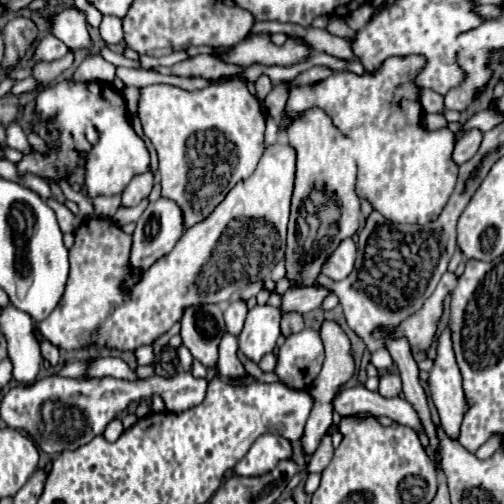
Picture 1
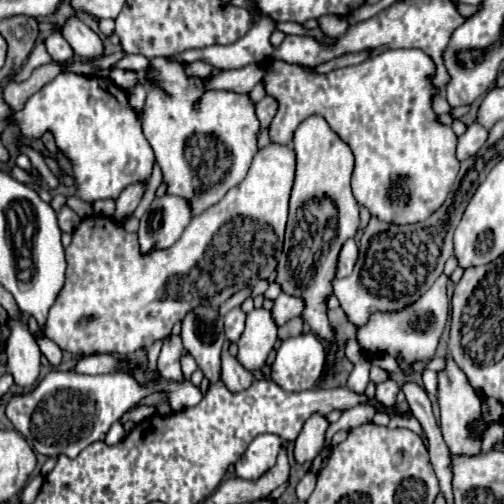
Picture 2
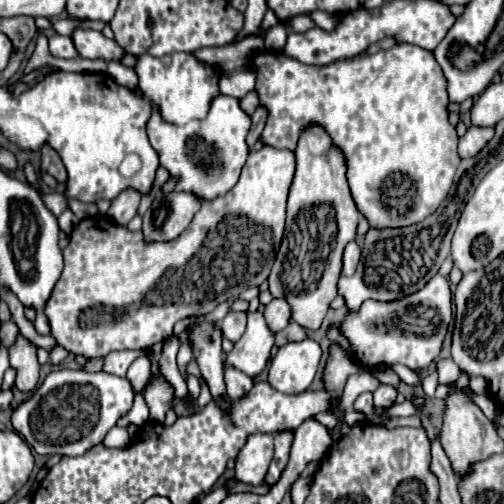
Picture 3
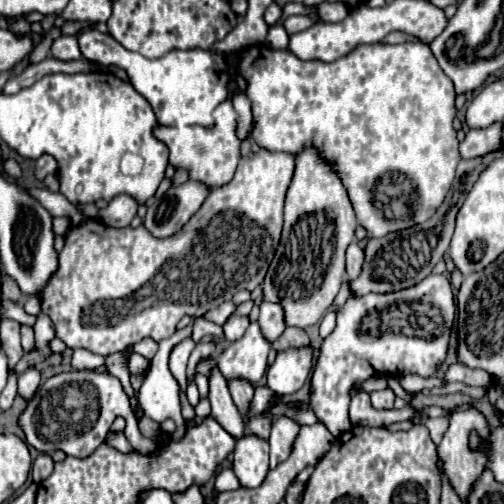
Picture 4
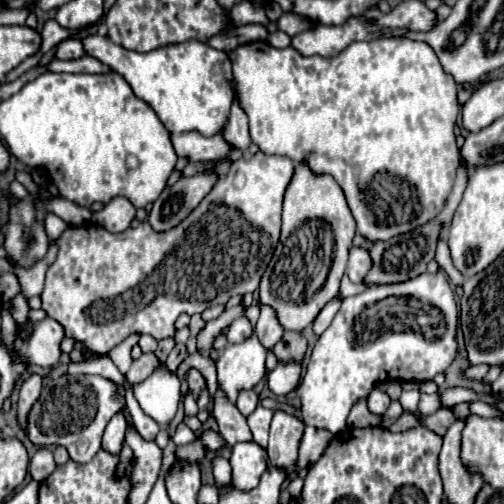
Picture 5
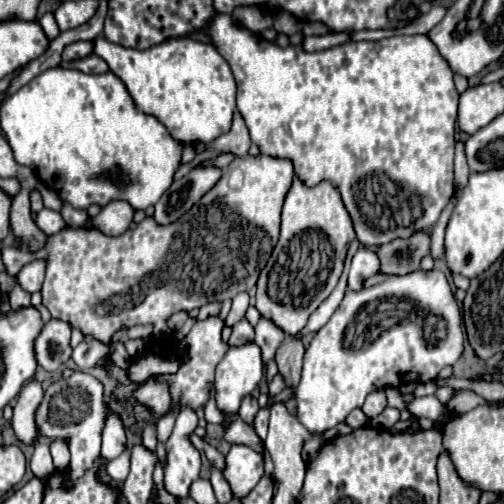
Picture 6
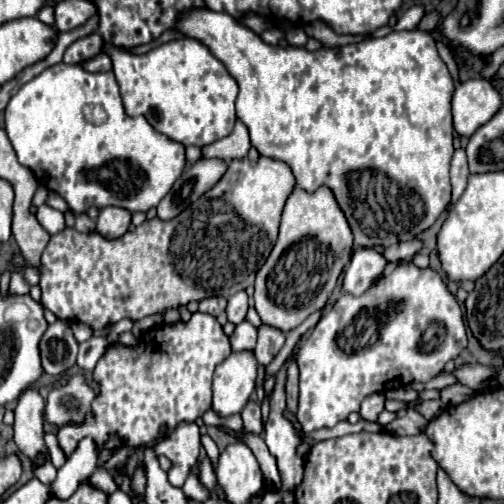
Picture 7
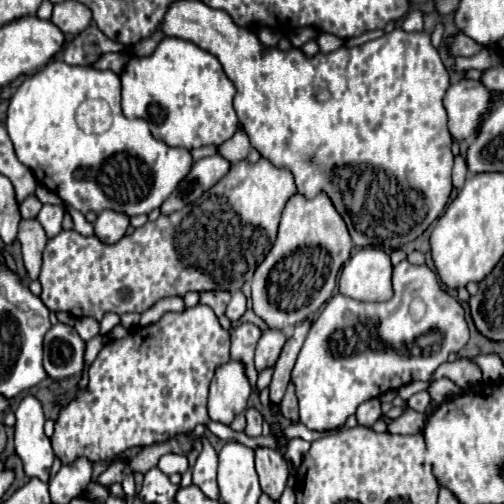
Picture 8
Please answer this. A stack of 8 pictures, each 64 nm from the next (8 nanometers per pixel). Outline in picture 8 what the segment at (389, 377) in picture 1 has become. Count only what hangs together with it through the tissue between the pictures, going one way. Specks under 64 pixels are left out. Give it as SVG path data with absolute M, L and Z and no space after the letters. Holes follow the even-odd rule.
M372 398L372 400L366 400L364 404L360 404L360 408L356 410L356 420L360 426L366 426L370 428L378 418L380 418L380 402L378 398Z

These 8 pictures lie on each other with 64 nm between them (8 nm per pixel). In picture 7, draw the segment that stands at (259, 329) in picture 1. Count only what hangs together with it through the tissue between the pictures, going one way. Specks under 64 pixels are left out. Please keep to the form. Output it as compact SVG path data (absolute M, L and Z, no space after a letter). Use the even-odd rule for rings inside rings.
M234 352L214 370L212 410L220 418L240 414L256 384L256 358L252 352Z

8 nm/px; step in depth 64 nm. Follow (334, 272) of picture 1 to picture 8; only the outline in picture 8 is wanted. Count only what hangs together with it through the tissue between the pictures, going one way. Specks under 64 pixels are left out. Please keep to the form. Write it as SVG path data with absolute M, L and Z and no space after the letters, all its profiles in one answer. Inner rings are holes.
M380 248L356 250L340 270L338 292L360 302L390 300L394 294L390 256Z

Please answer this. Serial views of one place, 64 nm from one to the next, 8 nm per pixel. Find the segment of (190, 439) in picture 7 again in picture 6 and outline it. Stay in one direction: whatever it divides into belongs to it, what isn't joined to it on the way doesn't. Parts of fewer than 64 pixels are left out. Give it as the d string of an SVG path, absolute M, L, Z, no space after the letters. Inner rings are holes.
M184 408L174 424L170 438L166 440L168 466L164 468L166 490L178 498L188 498L190 484L200 472L200 452L194 448L190 434L196 430L198 418L190 408Z

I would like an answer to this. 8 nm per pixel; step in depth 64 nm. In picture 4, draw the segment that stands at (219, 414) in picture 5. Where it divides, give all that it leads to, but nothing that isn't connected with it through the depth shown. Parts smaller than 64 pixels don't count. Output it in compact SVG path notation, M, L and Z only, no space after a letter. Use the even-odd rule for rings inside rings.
M214 368L210 374L210 402L212 402L212 418L236 440L246 436L246 420L238 412L232 402L226 380L220 376L220 370Z

